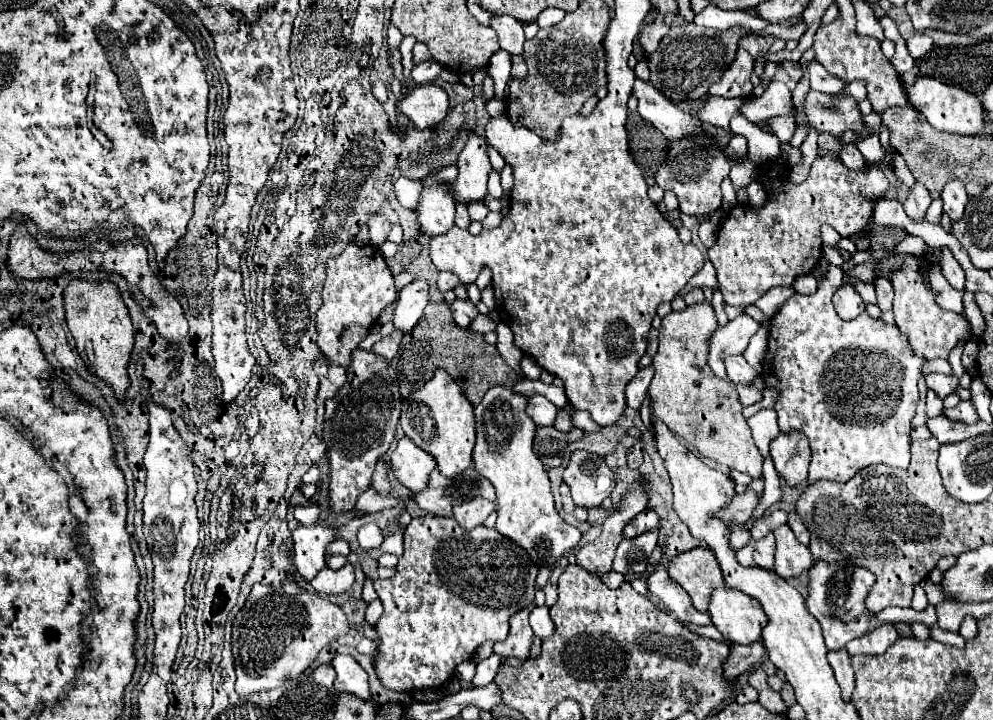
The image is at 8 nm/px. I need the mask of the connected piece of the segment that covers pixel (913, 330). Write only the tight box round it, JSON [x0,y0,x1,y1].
[892,257,970,359]

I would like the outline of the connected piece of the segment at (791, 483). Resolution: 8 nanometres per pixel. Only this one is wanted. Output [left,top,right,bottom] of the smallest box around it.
[770,433,810,487]

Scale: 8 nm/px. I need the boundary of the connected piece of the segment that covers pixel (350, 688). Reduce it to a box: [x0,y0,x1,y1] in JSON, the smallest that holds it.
[332,655,368,699]

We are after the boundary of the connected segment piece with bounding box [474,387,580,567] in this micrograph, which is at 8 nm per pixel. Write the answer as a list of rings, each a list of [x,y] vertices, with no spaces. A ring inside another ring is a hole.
[[[492,387],[474,407],[474,413],[474,469],[496,489],[498,519],[494,529],[520,545],[536,567],[554,567],[564,553],[578,545],[580,531],[568,525],[554,507],[546,469],[532,451],[536,423],[526,415],[526,397],[514,395],[506,387]]]

